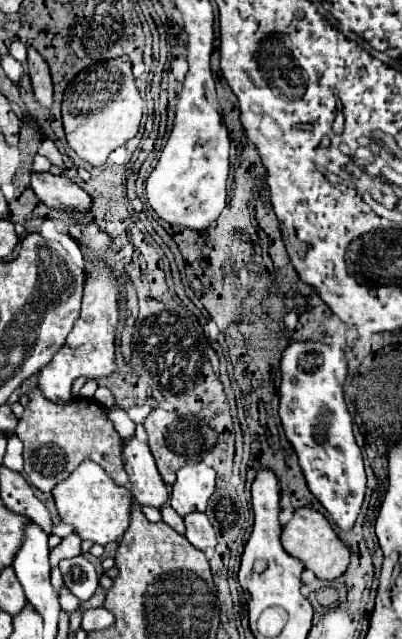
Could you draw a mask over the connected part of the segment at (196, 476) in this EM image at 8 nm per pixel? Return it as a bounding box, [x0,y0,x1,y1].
[170,464,216,516]

